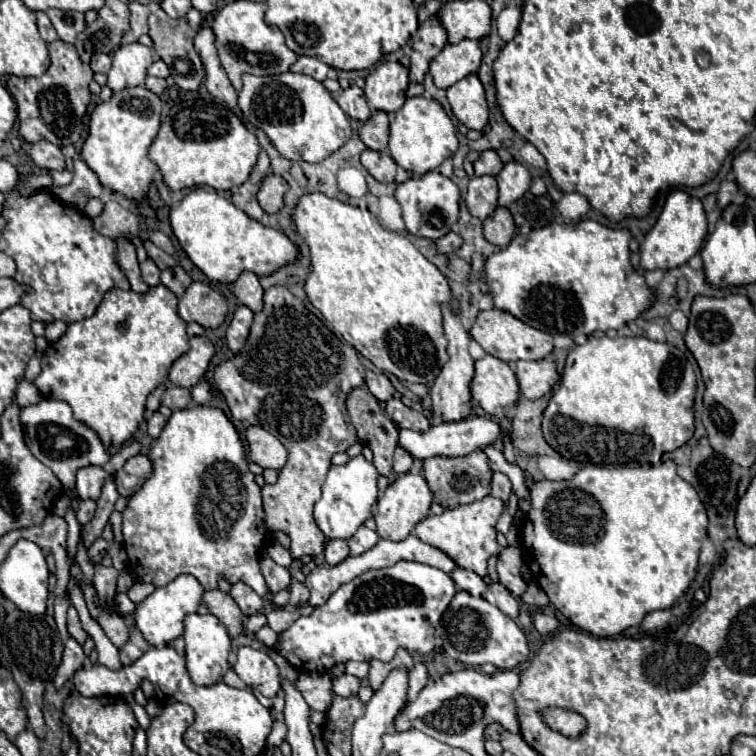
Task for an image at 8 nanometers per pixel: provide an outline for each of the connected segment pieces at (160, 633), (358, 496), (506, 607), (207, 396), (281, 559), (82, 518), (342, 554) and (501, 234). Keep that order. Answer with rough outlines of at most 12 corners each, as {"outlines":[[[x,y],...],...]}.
{"outlines":[[[181,574],[135,608],[135,624],[151,646],[183,634],[197,612],[201,582]],[[365,456],[331,466],[315,502],[327,538],[371,516],[379,472]],[[503,584],[488,586],[484,598],[513,620],[519,614],[519,598]],[[203,378],[193,390],[193,404],[211,402],[211,386]],[[269,546],[269,556],[285,568],[293,562],[289,550]],[[81,500],[79,522],[87,524],[93,518],[95,500]],[[329,540],[325,562],[335,566],[349,556],[347,540]],[[499,206],[483,234],[495,246],[507,246],[515,234],[511,212]]]}

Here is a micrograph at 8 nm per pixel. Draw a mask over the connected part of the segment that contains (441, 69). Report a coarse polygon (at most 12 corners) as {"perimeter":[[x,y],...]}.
{"perimeter":[[475,40],[445,44],[429,64],[437,88],[479,70]]}

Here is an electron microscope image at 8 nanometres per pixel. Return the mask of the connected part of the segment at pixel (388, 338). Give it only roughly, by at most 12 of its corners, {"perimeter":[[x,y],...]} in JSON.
{"perimeter":[[369,210],[293,218],[307,298],[399,380],[449,358],[441,270]]}

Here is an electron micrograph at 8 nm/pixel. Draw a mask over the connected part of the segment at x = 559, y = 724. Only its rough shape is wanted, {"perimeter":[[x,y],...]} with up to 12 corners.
{"perimeter":[[545,708],[543,722],[551,730],[575,738],[587,722],[563,708]]}

